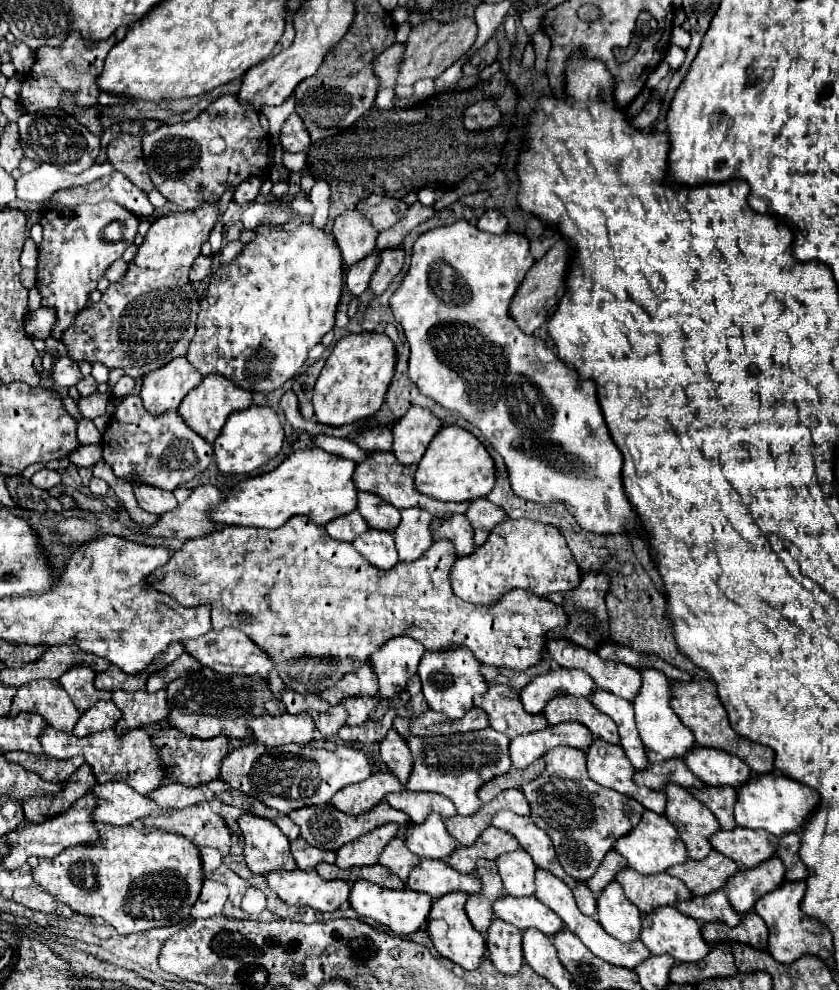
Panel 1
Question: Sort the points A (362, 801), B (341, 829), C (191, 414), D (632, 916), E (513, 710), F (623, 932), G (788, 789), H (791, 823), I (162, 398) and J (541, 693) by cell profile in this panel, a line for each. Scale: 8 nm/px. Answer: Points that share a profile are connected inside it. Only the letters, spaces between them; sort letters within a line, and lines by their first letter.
A
B
C
D F
E
G H
I
J

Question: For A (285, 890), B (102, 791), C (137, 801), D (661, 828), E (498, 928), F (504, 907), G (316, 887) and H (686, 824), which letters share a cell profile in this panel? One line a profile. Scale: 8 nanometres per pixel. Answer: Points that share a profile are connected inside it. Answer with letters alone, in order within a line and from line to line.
A G
B C
D
E
F
H

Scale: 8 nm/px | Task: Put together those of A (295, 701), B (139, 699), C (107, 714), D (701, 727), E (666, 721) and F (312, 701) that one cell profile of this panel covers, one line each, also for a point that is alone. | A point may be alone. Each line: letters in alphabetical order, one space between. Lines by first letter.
A F
B
C
D
E

